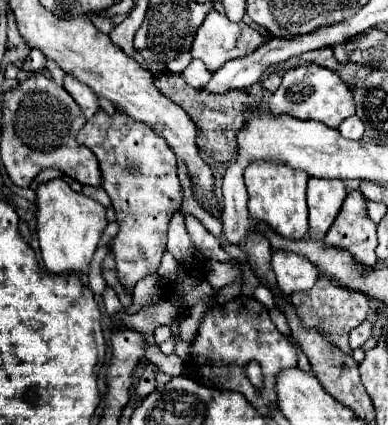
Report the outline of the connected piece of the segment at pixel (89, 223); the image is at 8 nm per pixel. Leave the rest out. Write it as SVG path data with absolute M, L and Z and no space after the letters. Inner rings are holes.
M62 179L40 183L36 187L36 237L44 267L56 275L88 273L102 229L108 225L104 213L106 209L98 201L72 191Z

